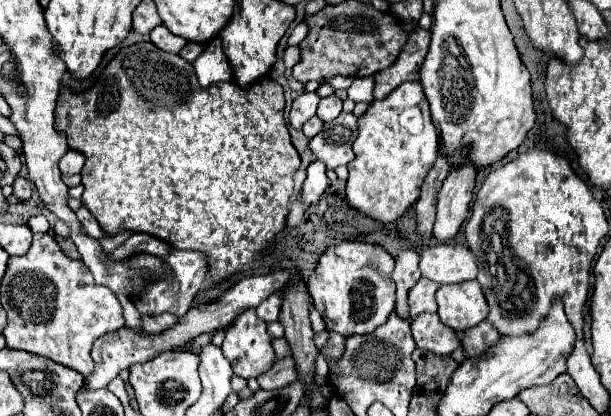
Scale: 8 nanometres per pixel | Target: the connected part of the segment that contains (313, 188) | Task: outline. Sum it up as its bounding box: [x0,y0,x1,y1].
[300,160,328,206]

